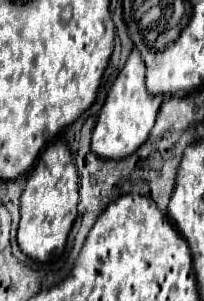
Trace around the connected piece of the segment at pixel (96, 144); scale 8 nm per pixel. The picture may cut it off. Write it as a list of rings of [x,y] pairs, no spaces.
[[[132,50],[126,66],[120,70],[116,82],[112,84],[106,102],[100,110],[100,116],[96,120],[94,136],[92,136],[92,152],[98,158],[112,158],[112,160],[120,160],[134,154],[148,140],[160,104],[162,104],[162,96],[148,94],[144,86],[142,56],[138,54],[138,50]]]

